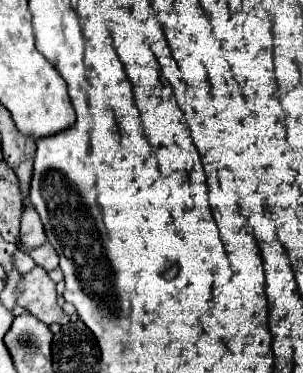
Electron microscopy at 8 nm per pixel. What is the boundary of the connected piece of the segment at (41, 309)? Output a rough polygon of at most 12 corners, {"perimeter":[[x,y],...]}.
{"perimeter":[[42,267],[22,275],[16,303],[30,315],[66,325],[54,281]]}

